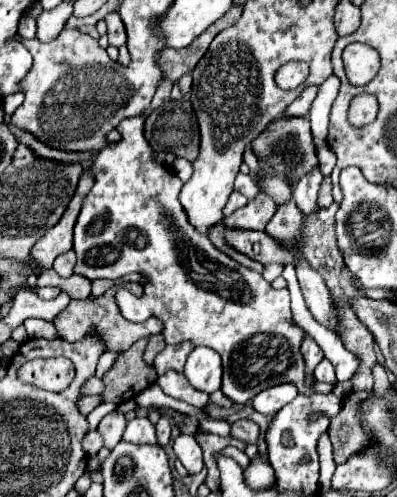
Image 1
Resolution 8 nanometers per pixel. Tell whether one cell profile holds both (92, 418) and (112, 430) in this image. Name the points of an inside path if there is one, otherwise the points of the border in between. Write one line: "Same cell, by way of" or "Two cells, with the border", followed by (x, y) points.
Two cells, with the border (97, 430), (100, 421), (108, 413), (116, 410)

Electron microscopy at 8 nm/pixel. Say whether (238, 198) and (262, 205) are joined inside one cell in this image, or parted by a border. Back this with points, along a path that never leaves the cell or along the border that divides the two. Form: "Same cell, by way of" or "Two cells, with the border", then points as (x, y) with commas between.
Two cells, with the border (223, 218), (229, 217), (230, 215), (232, 215), (233, 212), (236, 212), (238, 209), (241, 209), (242, 207), (245, 207), (249, 202)

